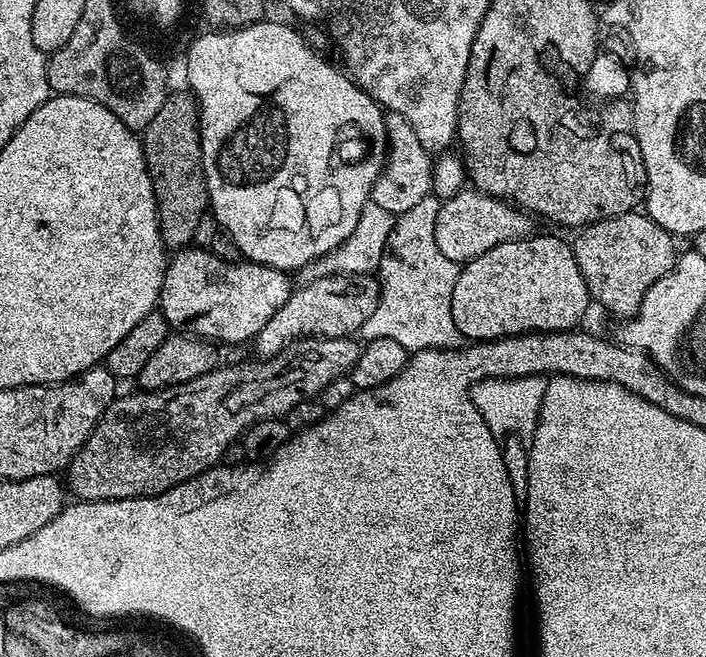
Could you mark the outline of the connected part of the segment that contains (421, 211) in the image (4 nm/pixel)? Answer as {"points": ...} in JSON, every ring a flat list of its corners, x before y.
{"points":[[429,194,415,203,410,210,396,216,396,224,392,228,390,238,386,242,386,250,380,259,378,279,380,285,380,303,376,305,374,314,366,318,359,335,365,341,374,338,394,338,394,342,407,348,409,353,420,352,424,348,459,348,462,337,458,326,454,326,452,313,452,295,454,282,458,278,461,265,446,258,438,250,434,240,434,224,437,221,441,201,435,195]]}

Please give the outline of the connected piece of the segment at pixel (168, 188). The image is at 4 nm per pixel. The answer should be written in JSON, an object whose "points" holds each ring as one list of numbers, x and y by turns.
{"points":[[173,91,162,102,162,110,154,114,154,122,142,130,142,143,144,145,144,161,150,174,150,182,154,186,156,199,156,213,160,219,160,236,169,249,179,250,189,247,204,220,204,212,209,211,208,183,204,177,204,163,200,149,200,106,191,91]]}

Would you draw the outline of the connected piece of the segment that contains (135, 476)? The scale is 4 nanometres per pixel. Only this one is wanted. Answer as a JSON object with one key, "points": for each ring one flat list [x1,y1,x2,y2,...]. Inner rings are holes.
{"points":[[329,336,323,338,301,338,292,341,288,347,283,348,277,356,268,359,253,359,253,364,236,364,233,368,221,366,216,368,213,372,202,374,198,378,194,378,190,382,182,382,175,384,169,388,154,388,151,390,135,390,129,396,124,394,117,395,116,399,108,405,108,409,100,416,100,420,94,426,94,430,90,434,90,438,82,445,72,463,66,469,67,487,70,489,77,501,87,502,90,500,133,500,139,496,157,496,166,490,170,490,174,486,178,486,182,482,186,482,190,478,194,478,198,474,202,474,208,468,217,467,225,459,224,451,231,446,232,443,239,441,243,437,244,431,256,424,260,420,274,420,277,418,287,417,289,410,294,406,298,406,298,402,303,400,310,400,319,397,324,388,334,382,339,376,348,376,351,373,354,362,358,362,358,354,360,353,361,345,355,344,355,339,352,336,339,336,338,338,330,338]]}

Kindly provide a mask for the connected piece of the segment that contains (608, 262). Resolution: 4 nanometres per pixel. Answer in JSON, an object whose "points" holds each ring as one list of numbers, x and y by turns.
{"points":[[640,210,598,220,577,236,580,237,571,241,572,253,591,299,619,318,635,316,642,306,642,298,646,298,646,290,671,270,678,259,672,233]]}

